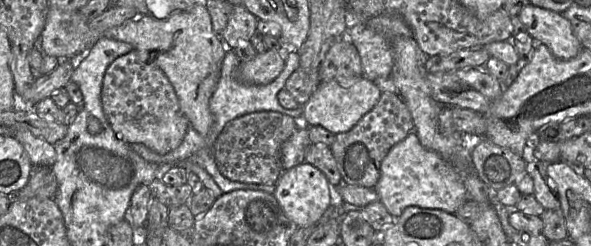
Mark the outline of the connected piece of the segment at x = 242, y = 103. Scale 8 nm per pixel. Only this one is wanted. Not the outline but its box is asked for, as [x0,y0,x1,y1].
[205,49,303,149]

